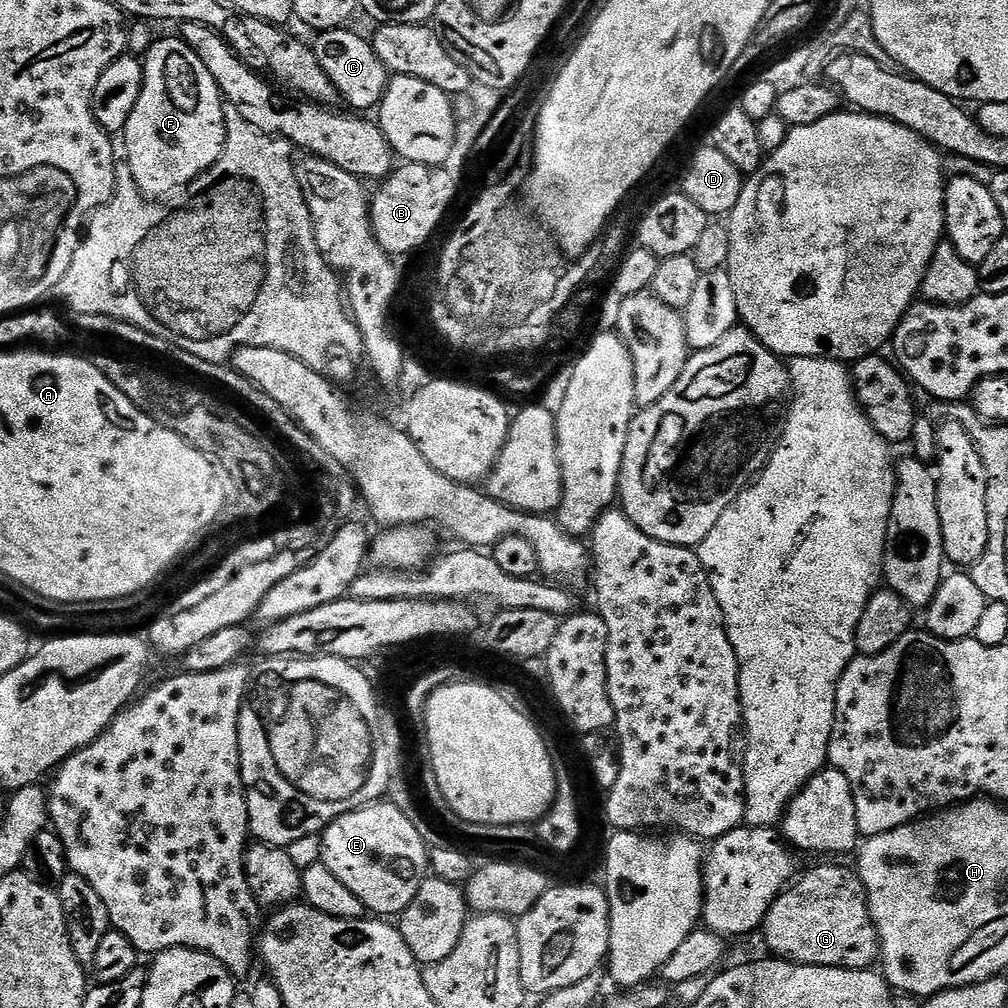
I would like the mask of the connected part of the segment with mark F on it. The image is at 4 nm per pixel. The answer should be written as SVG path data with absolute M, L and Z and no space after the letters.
M175 38L176 40L160 40L157 39L149 49L147 55L143 57L142 63L144 68L144 86L142 94L134 110L130 114L130 118L126 122L122 133L124 139L124 148L128 151L128 160L126 160L127 167L132 170L132 177L136 183L140 193L149 201L160 202L163 196L168 196L171 192L176 192L179 188L187 186L191 180L196 180L203 177L216 162L220 160L220 155L224 152L224 143L226 142L226 122L224 121L224 106L225 99L221 96L218 86L214 82L214 78L210 78L210 70L206 70L206 66L202 62L202 58L198 58L198 54L194 54L191 46L182 38Z

